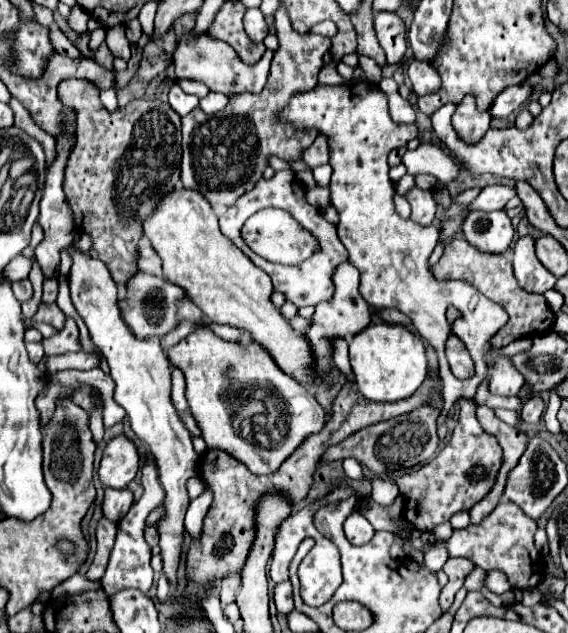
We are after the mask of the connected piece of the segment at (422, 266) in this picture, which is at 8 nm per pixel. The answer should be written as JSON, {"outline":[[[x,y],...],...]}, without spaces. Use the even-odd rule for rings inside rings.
{"outline":[[[347,82],[343,86],[319,84],[313,90],[297,92],[291,96],[287,108],[277,112],[277,118],[295,130],[317,128],[319,134],[327,136],[331,152],[329,164],[333,168],[329,188],[333,194],[333,206],[339,212],[337,232],[339,240],[349,252],[349,262],[361,272],[361,296],[369,302],[373,312],[397,308],[399,312],[407,314],[419,336],[425,338],[437,352],[444,400],[444,411],[437,419],[437,426],[446,423],[446,414],[459,396],[475,398],[477,388],[485,380],[491,384],[491,394],[515,396],[525,380],[513,366],[511,356],[495,358],[489,368],[489,352],[493,350],[489,340],[507,324],[507,312],[499,304],[485,298],[471,284],[437,282],[427,270],[427,258],[439,242],[439,230],[433,224],[419,226],[411,220],[403,220],[395,212],[395,184],[389,178],[387,154],[393,148],[405,146],[417,138],[419,128],[415,124],[395,122],[389,114],[387,94],[369,82]],[[407,256],[415,262],[415,270],[405,266]],[[449,306],[455,306],[461,312],[461,318],[455,322],[449,322],[445,316]],[[451,334],[467,346],[475,362],[475,376],[469,380],[457,380],[449,370],[445,358],[445,342]]]}

